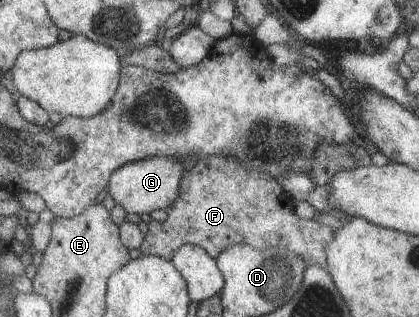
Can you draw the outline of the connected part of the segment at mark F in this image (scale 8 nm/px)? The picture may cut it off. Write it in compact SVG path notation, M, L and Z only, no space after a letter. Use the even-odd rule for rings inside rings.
M214 155L209 159L201 159L207 160L206 162L198 162L194 165L194 168L191 170L187 170L183 172L183 178L181 179L181 186L178 190L178 198L175 198L175 201L171 207L167 210L167 218L163 220L163 222L156 222L150 221L147 225L147 233L142 236L142 242L140 245L139 254L140 256L157 256L167 261L171 261L171 258L174 257L174 254L182 248L184 245L196 245L199 246L211 259L217 259L219 254L222 253L223 250L226 250L229 246L235 244L241 245L248 245L249 247L258 248L258 249L265 249L266 247L273 246L273 247L284 247L291 253L295 253L298 258L303 260L303 263L306 264L306 267L309 266L317 266L321 269L326 269L326 246L330 245L332 241L334 241L334 232L335 230L331 227L322 225L314 221L313 219L310 220L303 220L297 217L297 214L294 212L294 202L287 196L286 192L282 190L281 184L275 182L275 180L267 177L264 173L260 171L255 171L254 169L247 169L243 167L236 159L232 157L227 157L226 155Z

